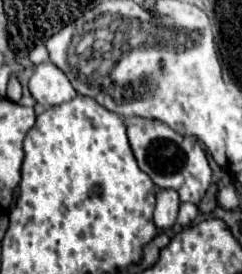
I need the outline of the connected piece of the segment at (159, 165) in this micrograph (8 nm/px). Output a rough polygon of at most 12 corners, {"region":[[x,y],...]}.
{"region":[[129,117],[139,167],[181,201],[213,181],[205,149],[161,121]]}

